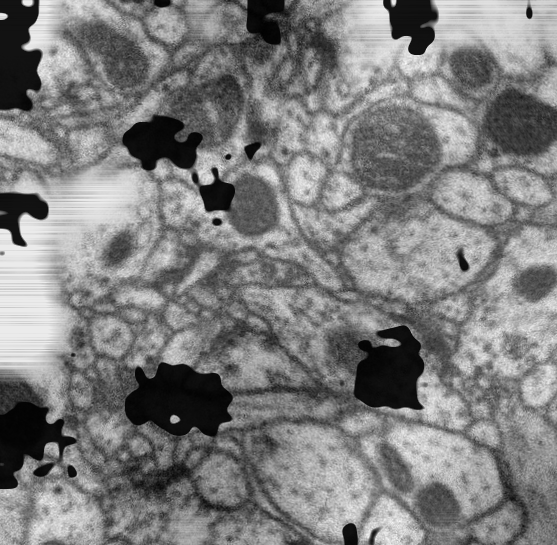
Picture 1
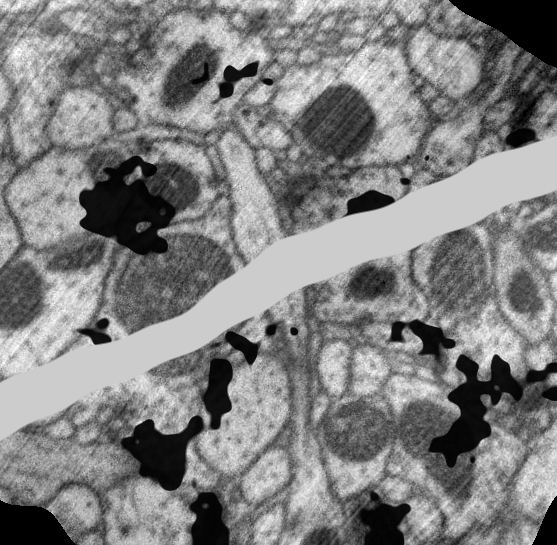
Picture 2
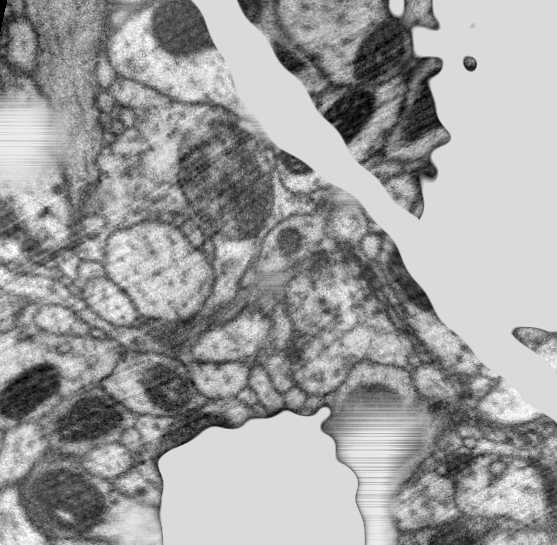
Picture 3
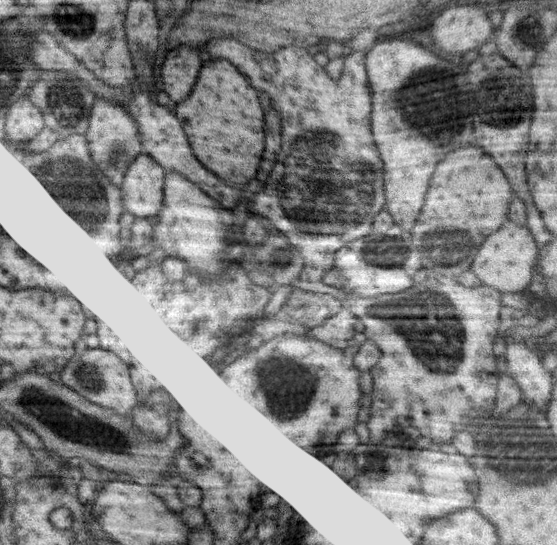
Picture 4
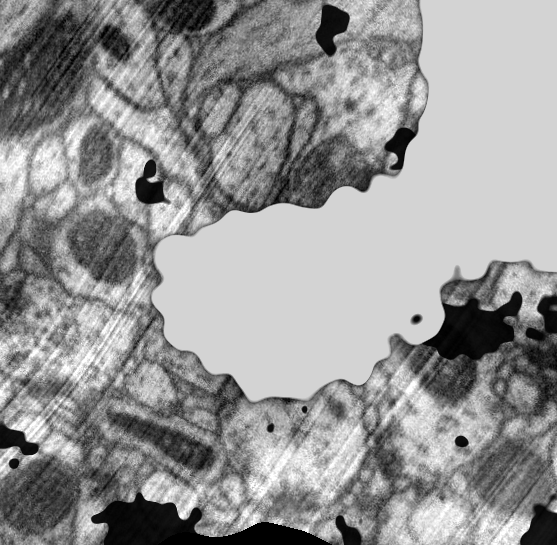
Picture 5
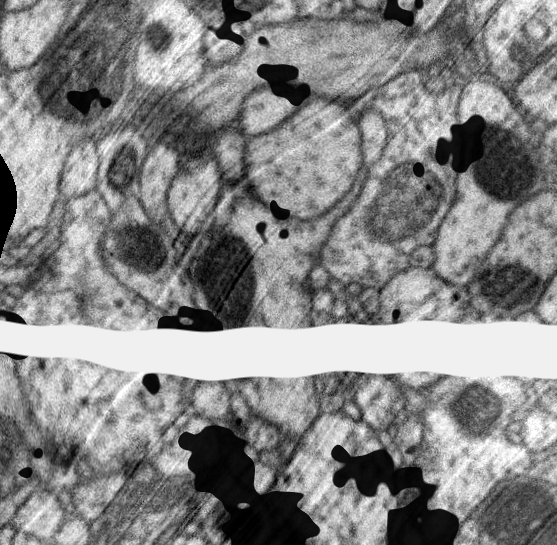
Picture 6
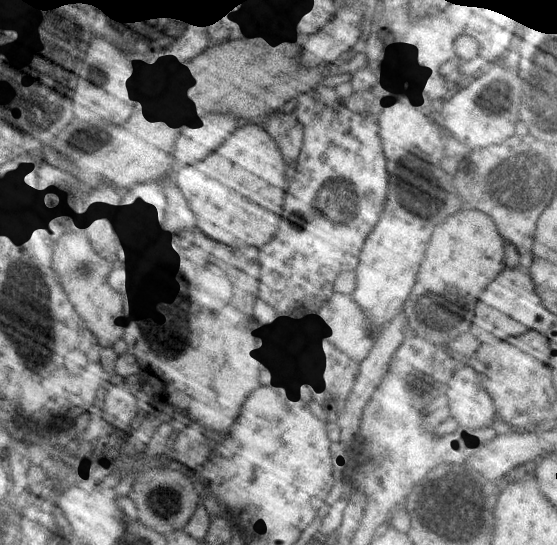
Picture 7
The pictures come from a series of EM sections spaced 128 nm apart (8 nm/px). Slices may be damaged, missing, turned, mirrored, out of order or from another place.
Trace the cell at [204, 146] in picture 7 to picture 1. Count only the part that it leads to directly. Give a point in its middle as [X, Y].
[462, 194]

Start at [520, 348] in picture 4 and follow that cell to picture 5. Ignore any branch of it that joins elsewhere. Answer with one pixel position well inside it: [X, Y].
[523, 393]

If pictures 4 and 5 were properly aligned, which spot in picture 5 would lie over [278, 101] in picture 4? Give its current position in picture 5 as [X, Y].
[313, 107]

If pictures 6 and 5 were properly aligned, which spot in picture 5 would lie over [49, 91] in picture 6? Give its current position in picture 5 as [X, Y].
[20, 80]

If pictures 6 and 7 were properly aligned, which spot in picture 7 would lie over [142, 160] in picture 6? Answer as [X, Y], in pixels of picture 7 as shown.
[87, 185]

